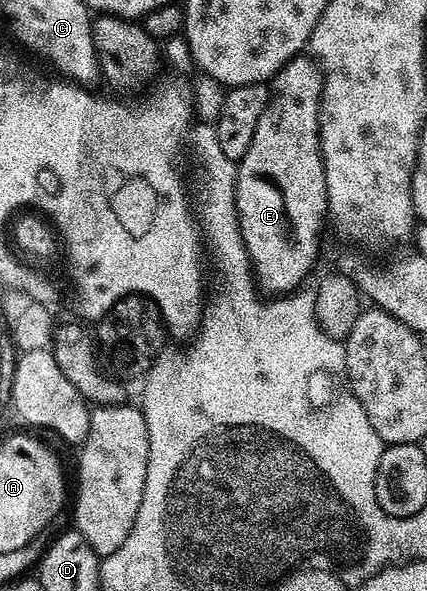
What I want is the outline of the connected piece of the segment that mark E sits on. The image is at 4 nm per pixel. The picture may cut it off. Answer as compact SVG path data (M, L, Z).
M300 55L277 71L269 88L271 94L265 111L261 111L253 143L249 143L249 151L245 151L235 170L235 210L256 286L267 295L286 295L300 288L310 275L319 257L323 217L325 221L328 216L325 167L319 146L319 98L323 95L323 74L310 56Z

